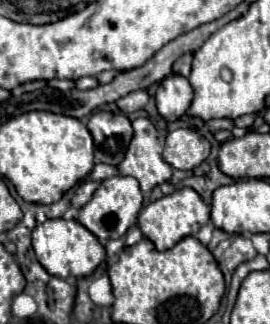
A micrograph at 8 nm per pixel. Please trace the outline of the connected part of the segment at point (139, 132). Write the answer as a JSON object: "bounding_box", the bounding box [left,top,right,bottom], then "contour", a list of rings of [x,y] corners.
{"bounding_box":[118,118,172,194],"contour":[[[136,118],[132,122],[132,128],[134,128],[134,138],[118,170],[122,176],[136,178],[140,190],[148,194],[154,186],[170,182],[172,166],[164,162],[162,146],[158,142],[158,132],[148,118]]]}

